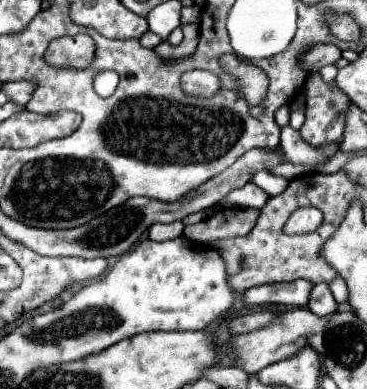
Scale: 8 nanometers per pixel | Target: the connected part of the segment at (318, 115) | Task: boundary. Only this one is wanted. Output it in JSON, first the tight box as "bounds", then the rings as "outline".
{"bounds":[300,72,350,147],"outline":[[[312,72],[306,80],[304,98],[306,122],[300,128],[302,140],[314,147],[338,144],[344,130],[342,110],[346,110],[350,100],[334,88],[334,82],[322,82],[318,72]]]}

